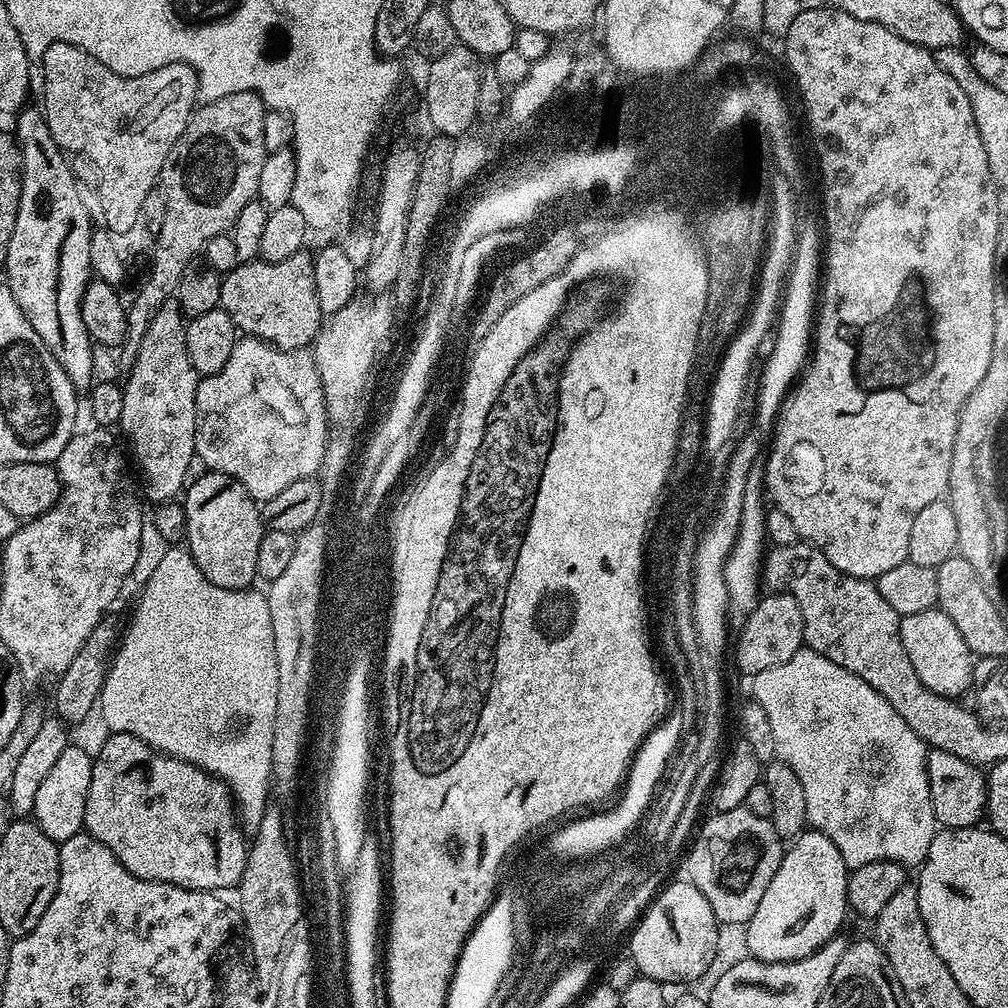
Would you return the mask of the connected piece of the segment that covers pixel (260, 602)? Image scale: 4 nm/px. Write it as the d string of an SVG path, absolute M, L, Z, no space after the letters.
M168 546L157 560L160 561L144 588L144 598L136 610L136 617L124 636L124 645L112 669L109 672L107 669L103 677L98 712L104 715L108 730L134 734L157 752L189 760L227 782L237 802L243 825L255 830L270 804L270 796L265 791L266 772L242 768L252 762L260 762L252 760L250 752L256 752L254 756L258 756L264 744L264 740L256 740L260 738L258 724L254 722L254 712L248 716L248 702L250 708L256 706L254 692L258 692L258 684L254 684L254 678L260 678L260 658L273 658L274 617L268 597L263 591L220 588L212 584L202 574L187 547Z

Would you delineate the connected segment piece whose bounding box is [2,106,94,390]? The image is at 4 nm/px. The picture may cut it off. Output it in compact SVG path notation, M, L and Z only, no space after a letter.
M25 107L14 120L14 135L20 145L20 156L24 159L24 181L18 218L14 222L8 256L2 262L2 268L8 271L6 283L22 314L26 314L38 338L42 338L52 357L68 375L69 385L77 390L88 390L94 383L94 341L82 320L80 303L84 288L90 283L90 244L94 222L88 217L88 208L76 189L72 168L64 161L65 153L54 142L43 111L32 107Z

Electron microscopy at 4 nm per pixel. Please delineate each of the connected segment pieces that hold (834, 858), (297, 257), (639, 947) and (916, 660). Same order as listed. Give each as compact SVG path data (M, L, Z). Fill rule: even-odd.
M805 830L791 841L778 866L778 874L770 878L754 918L744 932L747 955L767 964L788 964L814 954L823 944L837 935L844 924L848 906L848 873L838 846L826 834Z
M301 250L295 252L290 258L285 260L265 260L263 258L257 258L249 260L247 262L241 262L236 265L233 272L227 273L220 281L220 307L225 312L230 314L230 318L236 323L237 329L241 333L249 334L251 336L259 336L261 340L267 340L269 344L275 344L278 348L286 348L289 350L304 350L309 347L317 339L318 333L321 331L322 313L320 311L320 303L318 302L318 294L316 293L316 266L313 257L307 256L307 251Z
M681 882L672 884L669 888L668 886L669 884L643 909L638 923L631 929L632 941L629 942L628 948L632 951L632 960L637 968L635 971L639 975L648 976L651 980L659 980L671 986L679 980L696 980L711 966L712 959L716 956L718 921L710 902L693 884Z
M939 607L928 608L913 616L905 616L900 623L901 641L910 657L917 679L931 692L942 698L948 696L960 696L972 684L972 663L974 657L971 649L966 644L966 638L962 636L958 626L948 616L947 612Z

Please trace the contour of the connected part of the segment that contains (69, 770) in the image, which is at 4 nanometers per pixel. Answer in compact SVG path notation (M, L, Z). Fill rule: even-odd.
M69 746L58 754L58 760L50 769L50 774L42 778L42 787L34 798L34 806L31 815L34 822L46 835L57 842L63 842L74 838L84 828L84 815L86 814L86 798L90 790L90 778L92 777L93 757L88 756L84 748Z

